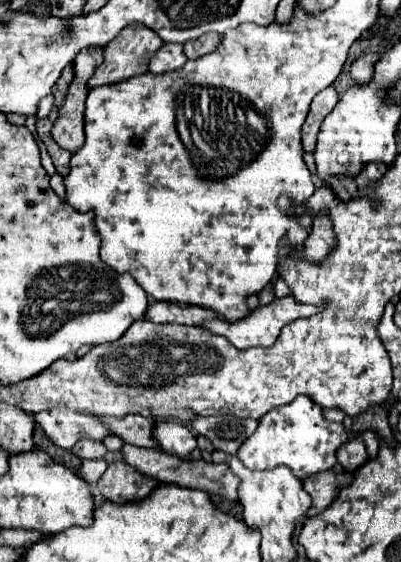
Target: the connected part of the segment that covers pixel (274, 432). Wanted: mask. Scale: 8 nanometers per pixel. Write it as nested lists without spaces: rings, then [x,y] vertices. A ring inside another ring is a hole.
[[[298,395],[292,403],[262,415],[258,421],[258,429],[246,439],[246,443],[240,445],[236,457],[254,471],[266,471],[276,469],[278,465],[286,465],[298,479],[302,479],[306,475],[332,469],[336,463],[336,449],[346,443],[346,439],[348,433],[342,423],[326,421],[322,415],[322,407],[316,401],[306,395]]]

